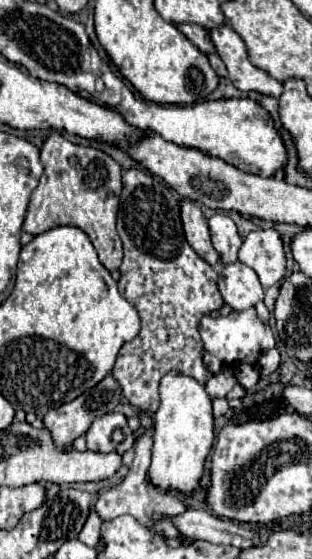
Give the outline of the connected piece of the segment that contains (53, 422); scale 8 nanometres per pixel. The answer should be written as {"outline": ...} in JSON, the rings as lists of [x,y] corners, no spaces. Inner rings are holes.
{"outline":[[[107,376],[105,380],[101,380],[101,384],[97,384],[89,392],[83,392],[81,396],[77,396],[77,400],[69,402],[69,404],[63,404],[57,410],[49,410],[43,416],[43,426],[49,430],[49,434],[51,434],[57,448],[67,448],[67,446],[73,446],[73,442],[79,436],[85,436],[85,432],[89,430],[89,426],[93,424],[95,418],[99,418],[99,416],[103,416],[107,412],[113,412],[113,408],[119,402],[121,402],[121,388],[113,380],[113,376]]]}

